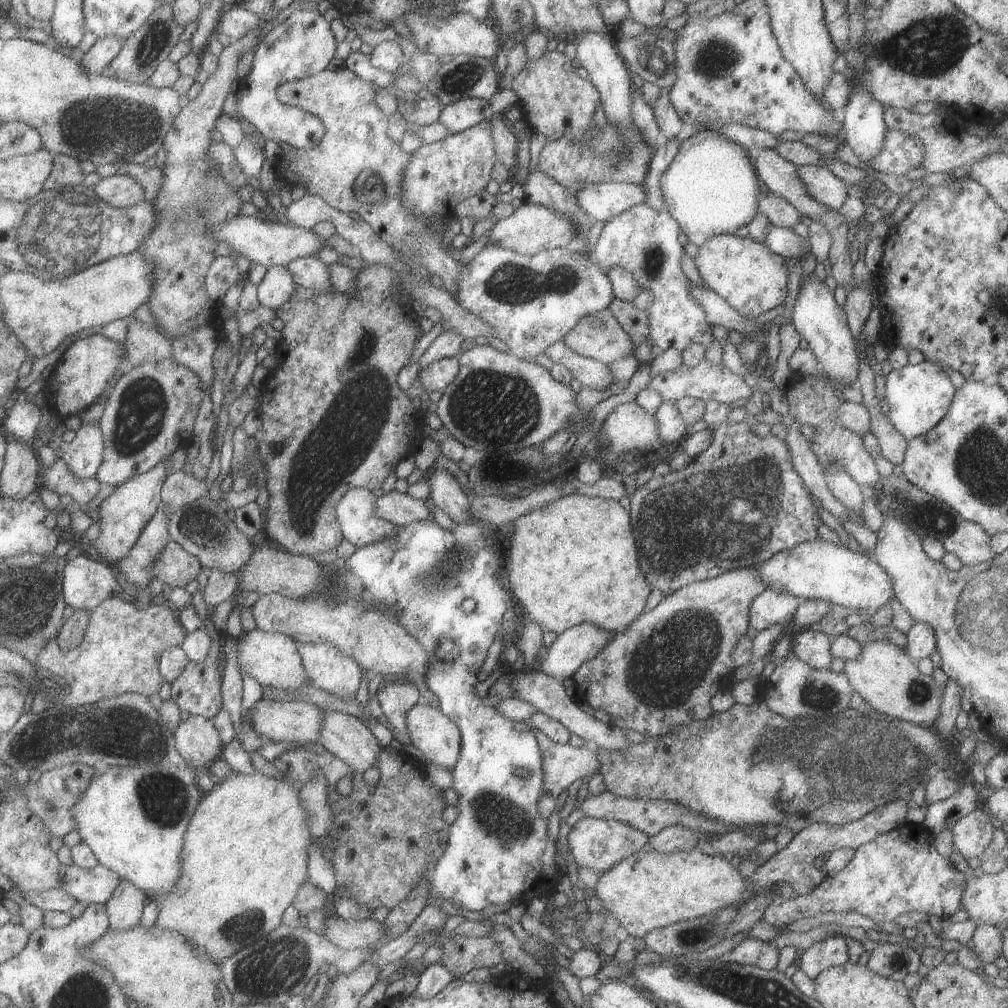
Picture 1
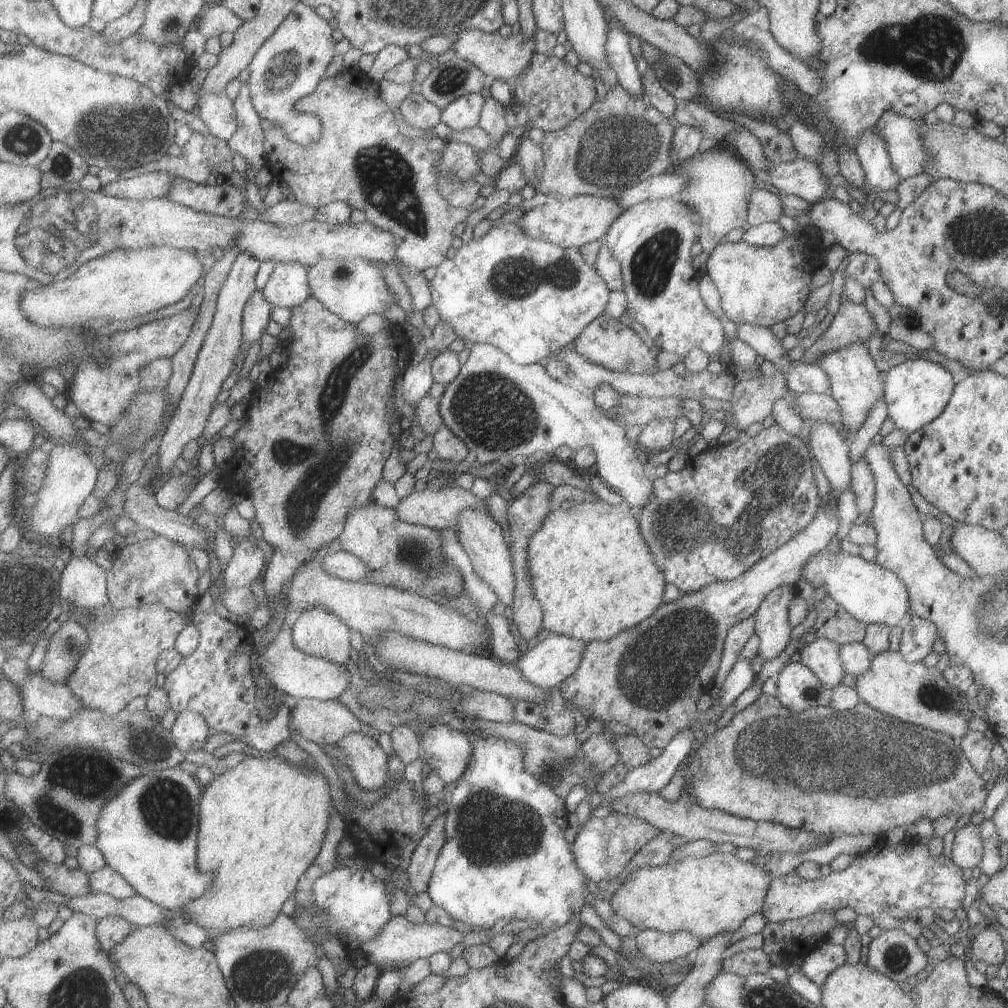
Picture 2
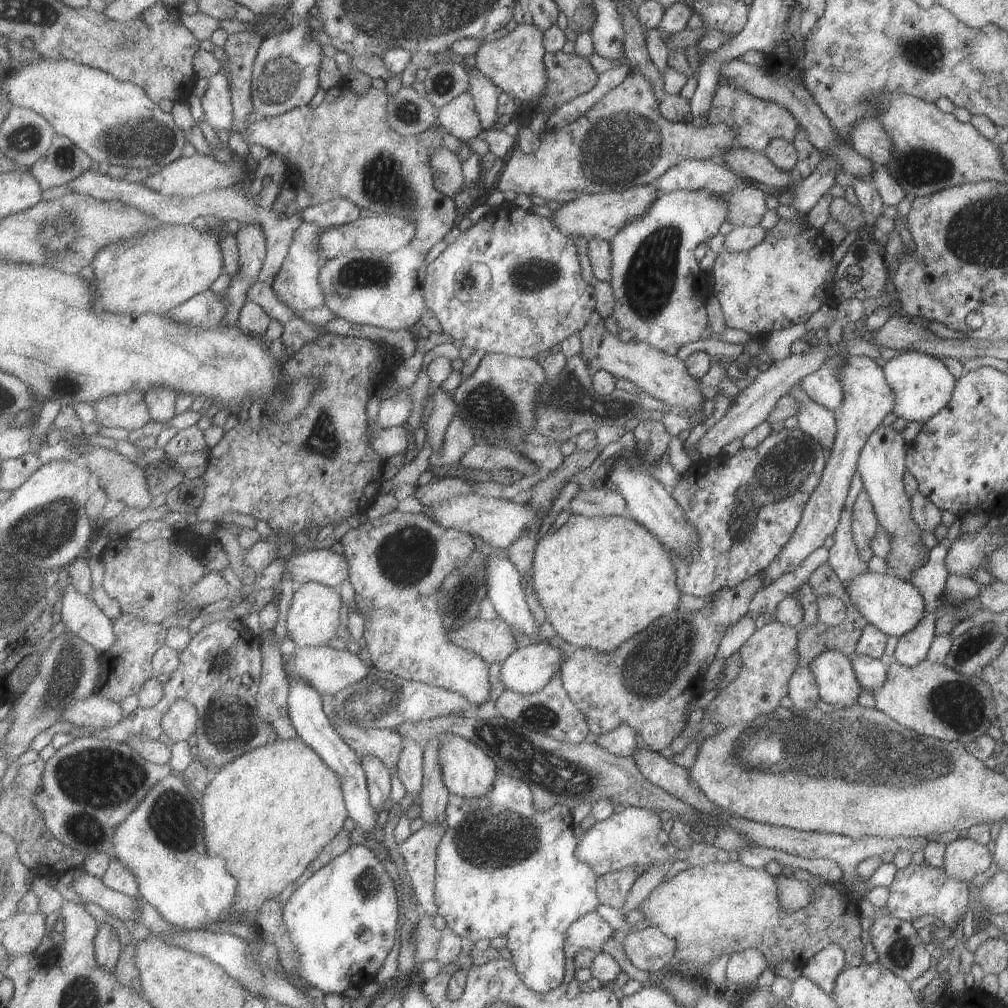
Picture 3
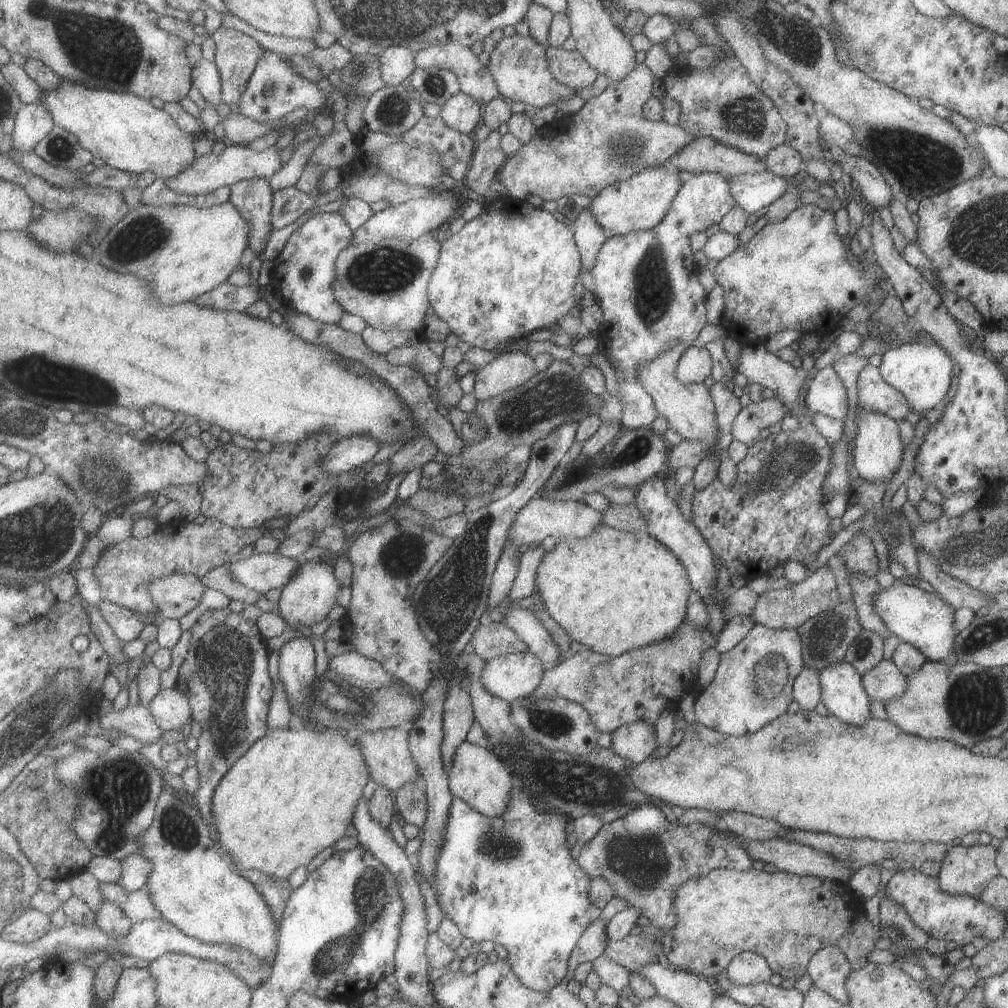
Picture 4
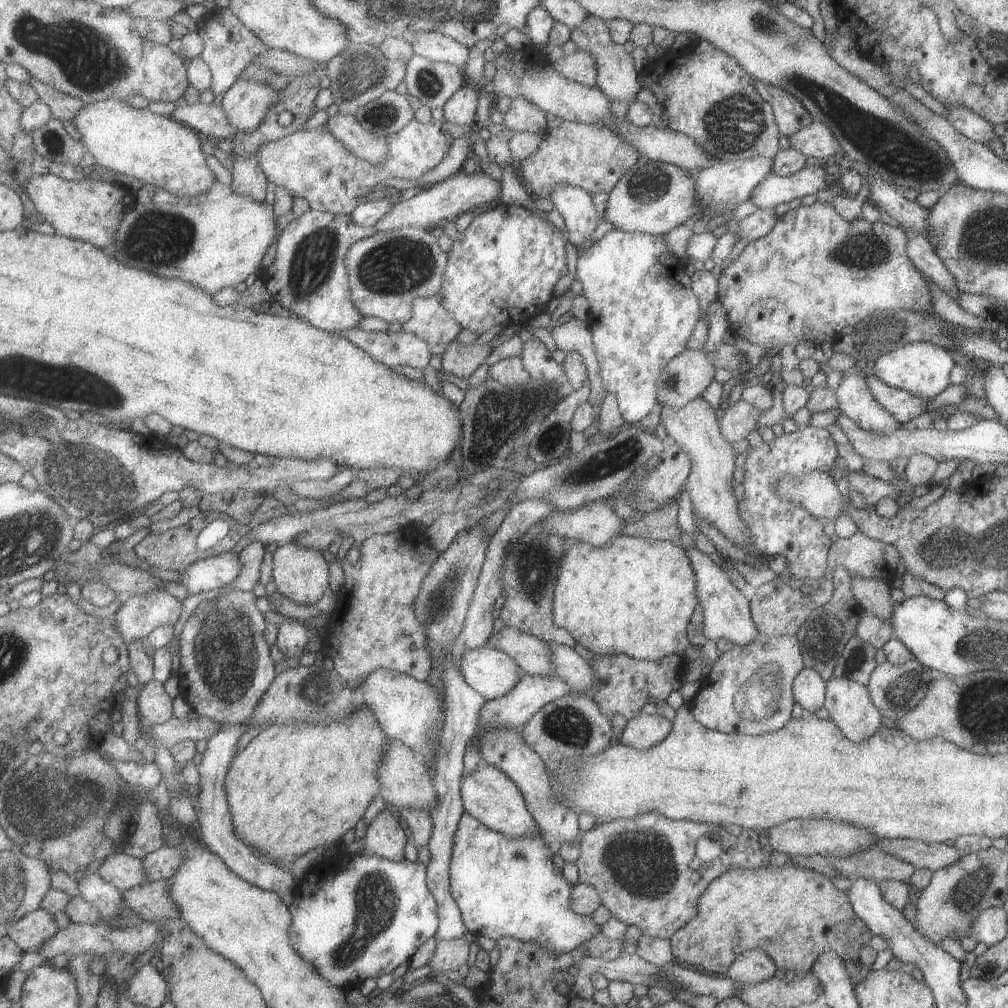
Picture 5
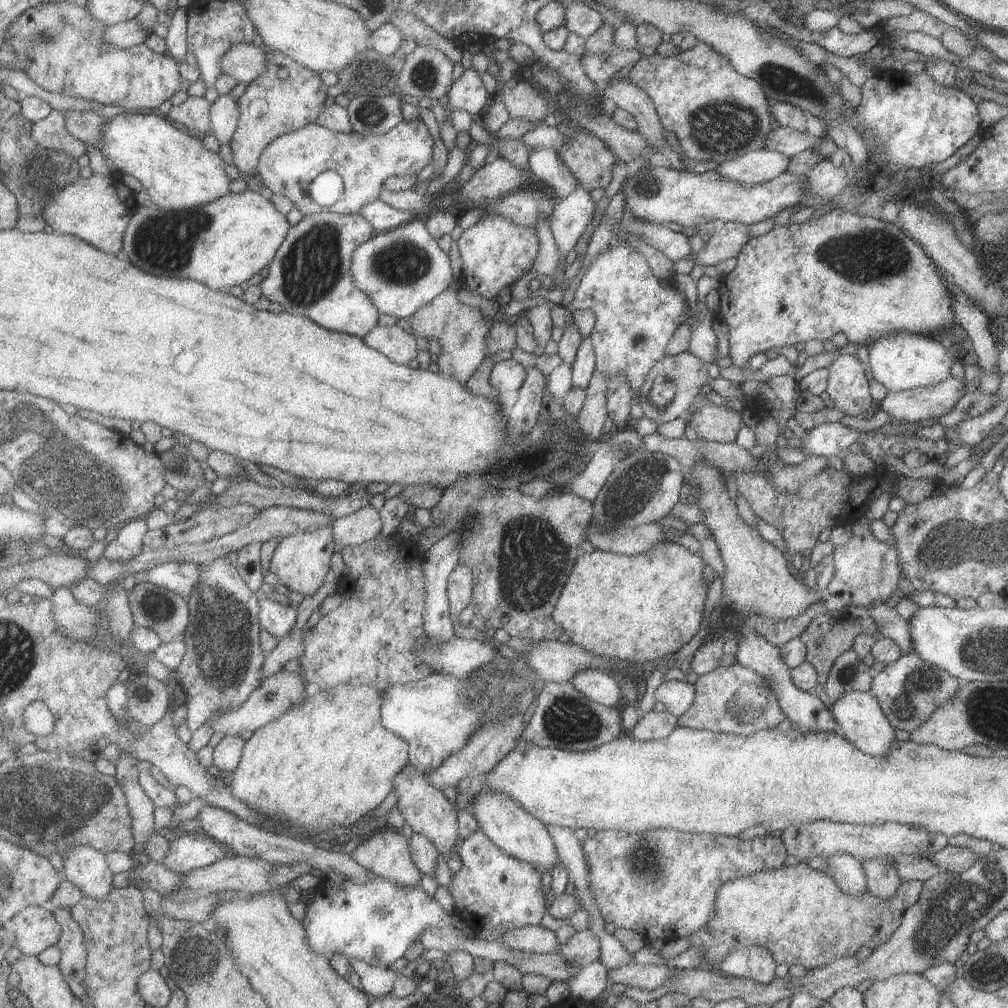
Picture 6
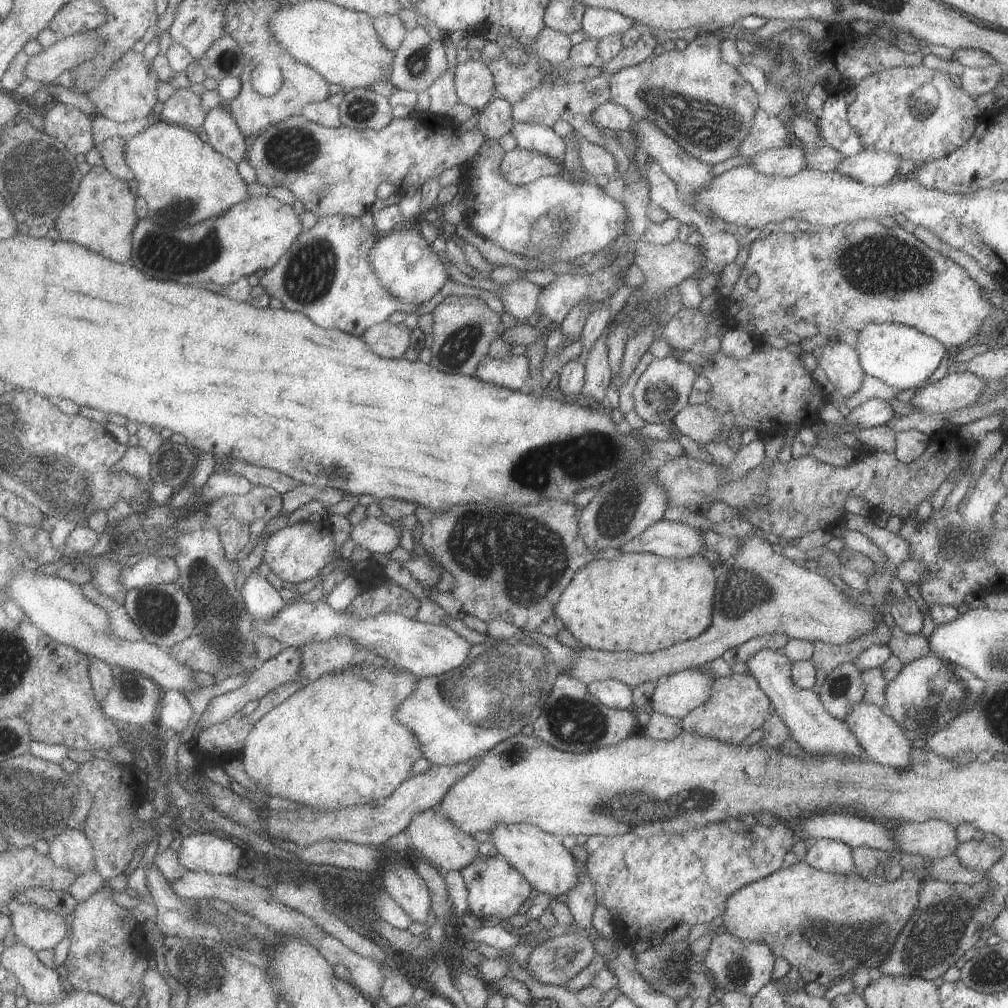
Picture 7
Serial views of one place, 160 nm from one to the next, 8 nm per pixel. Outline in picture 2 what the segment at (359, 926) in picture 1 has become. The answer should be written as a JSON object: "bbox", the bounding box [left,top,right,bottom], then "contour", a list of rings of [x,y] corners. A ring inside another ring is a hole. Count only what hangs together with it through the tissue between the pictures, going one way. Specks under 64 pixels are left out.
{"bbox":[361,916,467,967],"contour":[[[391,916],[391,920],[387,920],[387,924],[383,926],[383,930],[379,932],[379,936],[375,940],[367,940],[365,944],[361,944],[361,951],[365,954],[368,962],[383,967],[384,965],[394,965],[394,967],[405,967],[411,965],[418,959],[427,959],[434,953],[449,951],[455,944],[466,941],[467,936],[458,932],[456,926],[445,927],[439,924],[413,924],[407,921],[404,916]]]}

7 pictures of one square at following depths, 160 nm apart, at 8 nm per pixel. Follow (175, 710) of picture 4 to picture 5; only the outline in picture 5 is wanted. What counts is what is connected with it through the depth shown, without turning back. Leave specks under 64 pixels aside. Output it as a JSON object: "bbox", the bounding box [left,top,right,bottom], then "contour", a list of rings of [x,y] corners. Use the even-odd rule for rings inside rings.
{"bbox":[139,679,173,725],"contour":[[[155,679],[139,688],[140,716],[151,725],[160,725],[173,718],[173,699],[167,694],[163,682]]]}

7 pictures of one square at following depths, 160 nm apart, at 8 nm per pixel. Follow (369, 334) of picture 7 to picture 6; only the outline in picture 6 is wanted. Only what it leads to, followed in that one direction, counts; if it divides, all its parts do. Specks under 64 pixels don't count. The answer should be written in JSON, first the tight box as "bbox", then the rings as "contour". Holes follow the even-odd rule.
{"bbox":[362,323,417,365],"contour":[[[401,323],[370,328],[362,340],[377,352],[382,352],[391,362],[407,365],[417,356],[415,335],[411,334]]]}

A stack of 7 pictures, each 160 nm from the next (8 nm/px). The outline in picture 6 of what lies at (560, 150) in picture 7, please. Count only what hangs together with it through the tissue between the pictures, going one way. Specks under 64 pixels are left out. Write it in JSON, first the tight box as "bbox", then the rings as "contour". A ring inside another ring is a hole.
{"bbox":[527,148,578,201],"contour":[[[552,148],[532,149],[528,154],[527,169],[539,179],[539,182],[553,190],[556,201],[570,195],[578,185]]]}

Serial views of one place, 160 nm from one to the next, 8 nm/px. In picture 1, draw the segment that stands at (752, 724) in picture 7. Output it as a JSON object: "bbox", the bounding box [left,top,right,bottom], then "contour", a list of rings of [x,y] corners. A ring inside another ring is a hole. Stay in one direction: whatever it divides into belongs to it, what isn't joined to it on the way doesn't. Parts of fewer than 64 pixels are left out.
{"bbox":[749,588,803,632],"contour":[[[767,588],[751,600],[749,623],[757,632],[771,628],[773,624],[786,624],[791,627],[794,612],[803,599],[791,596],[791,592],[781,592]]]}

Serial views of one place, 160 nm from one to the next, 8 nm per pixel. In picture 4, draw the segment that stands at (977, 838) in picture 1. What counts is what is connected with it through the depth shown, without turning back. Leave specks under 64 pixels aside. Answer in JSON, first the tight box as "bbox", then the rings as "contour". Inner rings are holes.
{"bbox":[935,845,999,895],"contour":[[[990,845],[947,846],[935,876],[940,890],[953,895],[980,895],[989,880],[999,875],[994,863],[995,855],[996,850]]]}

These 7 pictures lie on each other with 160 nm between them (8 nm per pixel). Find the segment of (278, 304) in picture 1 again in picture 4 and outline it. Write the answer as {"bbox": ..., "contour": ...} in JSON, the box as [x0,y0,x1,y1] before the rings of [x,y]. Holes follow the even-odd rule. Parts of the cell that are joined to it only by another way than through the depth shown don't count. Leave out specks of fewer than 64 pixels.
{"bbox":[272,211,353,323],"contour":[[[337,211],[313,215],[292,232],[285,250],[274,260],[272,285],[289,306],[322,323],[335,323],[344,313],[332,293],[337,255],[353,242],[353,230]]]}

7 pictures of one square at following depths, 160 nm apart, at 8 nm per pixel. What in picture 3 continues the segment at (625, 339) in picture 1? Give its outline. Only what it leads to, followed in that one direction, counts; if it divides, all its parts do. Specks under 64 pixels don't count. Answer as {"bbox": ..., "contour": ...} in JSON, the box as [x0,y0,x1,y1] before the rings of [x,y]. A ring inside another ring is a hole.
{"bbox":[577,310,707,424],"contour":[[[595,310],[587,318],[587,323],[581,328],[577,337],[581,341],[580,356],[588,365],[590,372],[603,370],[616,380],[623,379],[633,383],[643,393],[653,399],[664,401],[667,408],[681,408],[681,416],[688,417],[693,424],[703,422],[707,400],[697,388],[695,378],[687,373],[684,362],[676,356],[668,356],[661,349],[654,348],[641,340],[621,342],[618,334],[604,328],[603,320]]]}

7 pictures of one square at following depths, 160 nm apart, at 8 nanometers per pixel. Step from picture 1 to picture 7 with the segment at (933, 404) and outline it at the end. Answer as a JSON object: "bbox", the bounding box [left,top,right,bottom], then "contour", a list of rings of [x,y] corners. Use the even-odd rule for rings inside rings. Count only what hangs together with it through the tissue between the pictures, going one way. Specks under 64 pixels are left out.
{"bbox":[858,323,946,393],"contour":[[[867,323],[858,333],[858,361],[865,375],[882,380],[901,393],[908,393],[925,382],[941,362],[946,348],[936,338],[916,328],[897,323]]]}

